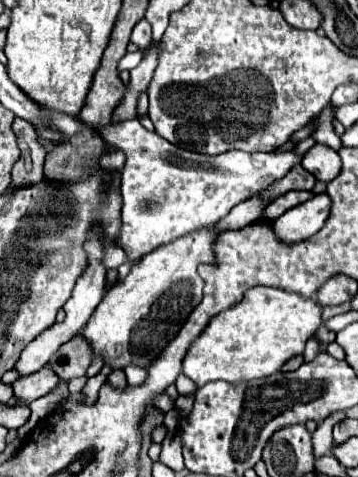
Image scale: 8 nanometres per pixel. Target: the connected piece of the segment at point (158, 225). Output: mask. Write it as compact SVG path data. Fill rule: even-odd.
M128 119L122 123L110 123L100 129L100 137L104 137L106 145L118 149L126 155L126 165L122 169L122 231L120 231L120 245L130 259L144 257L146 253L154 251L156 247L186 237L196 229L210 229L222 217L230 213L238 200L247 200L259 191L267 188L273 182L284 177L288 169L300 163L292 151L284 153L244 153L244 151L228 151L216 157L200 155L194 151L180 149L160 137L158 133L146 131L138 119Z

